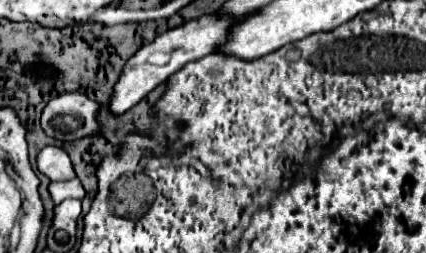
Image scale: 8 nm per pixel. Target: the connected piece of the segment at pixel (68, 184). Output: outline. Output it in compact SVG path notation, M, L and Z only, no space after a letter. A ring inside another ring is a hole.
M71 178L71 180L61 180L61 182L51 182L49 184L49 194L53 204L59 204L65 198L79 198L83 200L85 190L79 182L79 178Z

